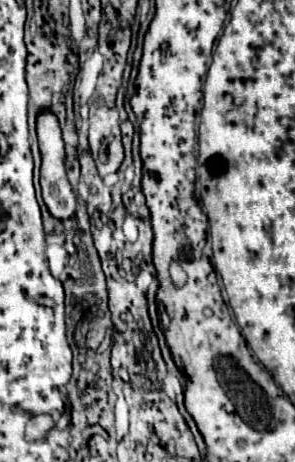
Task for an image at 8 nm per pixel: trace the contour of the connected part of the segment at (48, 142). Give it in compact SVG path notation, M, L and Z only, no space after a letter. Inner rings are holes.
M50 108L40 110L40 114L36 118L36 134L38 134L38 146L40 146L40 158L42 158L42 166L40 166L42 200L48 208L48 212L56 220L68 220L76 212L76 196L70 190L70 182L68 182L66 170L64 170L64 140L62 140L62 132L58 126L58 118L54 116L54 112L50 112Z

